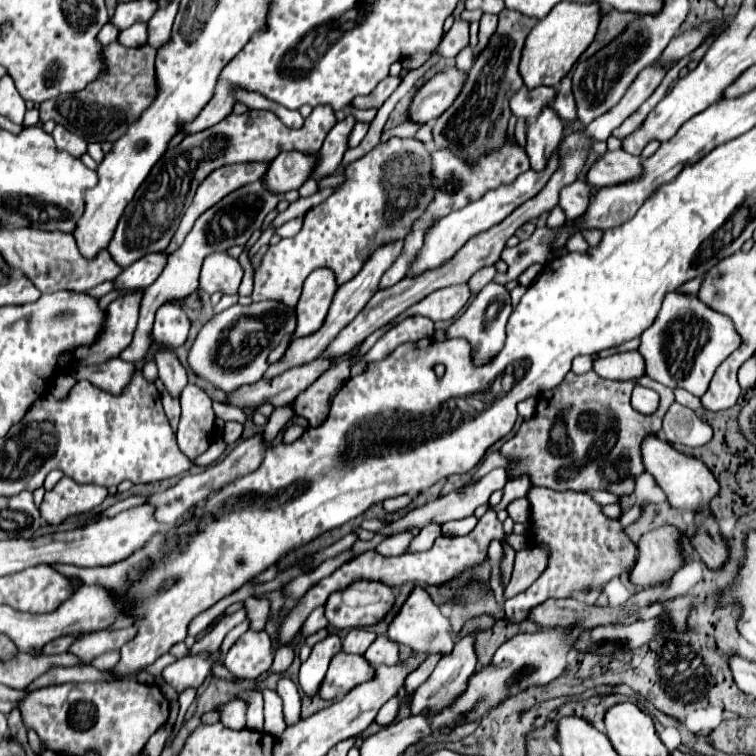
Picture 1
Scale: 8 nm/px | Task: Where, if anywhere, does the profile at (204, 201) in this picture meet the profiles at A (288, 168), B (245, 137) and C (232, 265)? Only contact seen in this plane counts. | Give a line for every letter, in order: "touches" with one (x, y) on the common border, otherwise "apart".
A: touches (264, 172)
B: touches (199, 185)
C: apart

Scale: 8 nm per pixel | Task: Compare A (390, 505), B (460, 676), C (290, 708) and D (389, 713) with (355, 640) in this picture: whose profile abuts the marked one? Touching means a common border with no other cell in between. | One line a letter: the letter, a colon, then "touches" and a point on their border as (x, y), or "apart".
A: apart
B: apart
C: apart
D: apart

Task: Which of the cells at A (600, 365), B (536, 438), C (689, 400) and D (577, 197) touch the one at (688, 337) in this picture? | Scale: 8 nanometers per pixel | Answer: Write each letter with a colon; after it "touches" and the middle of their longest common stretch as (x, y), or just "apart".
A: touches (643, 361)
B: touches (659, 382)
C: touches (688, 391)
D: apart

